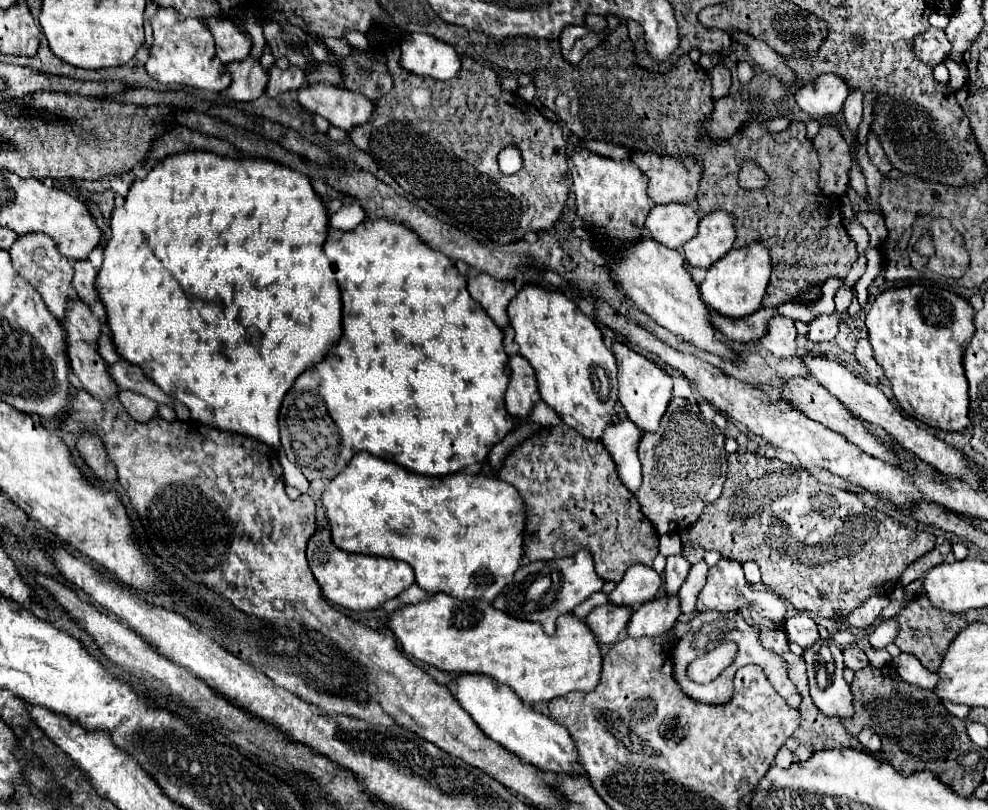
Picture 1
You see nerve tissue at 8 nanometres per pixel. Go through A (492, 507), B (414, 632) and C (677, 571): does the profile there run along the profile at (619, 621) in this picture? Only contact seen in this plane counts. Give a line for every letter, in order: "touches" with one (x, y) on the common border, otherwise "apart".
A: apart
B: touches (592, 631)
C: apart

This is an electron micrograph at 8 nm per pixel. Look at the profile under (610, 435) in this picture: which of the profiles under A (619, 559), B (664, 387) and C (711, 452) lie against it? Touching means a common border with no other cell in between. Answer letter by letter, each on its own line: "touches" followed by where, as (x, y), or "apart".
A: touches (616, 467)
B: touches (635, 423)
C: touches (639, 461)

